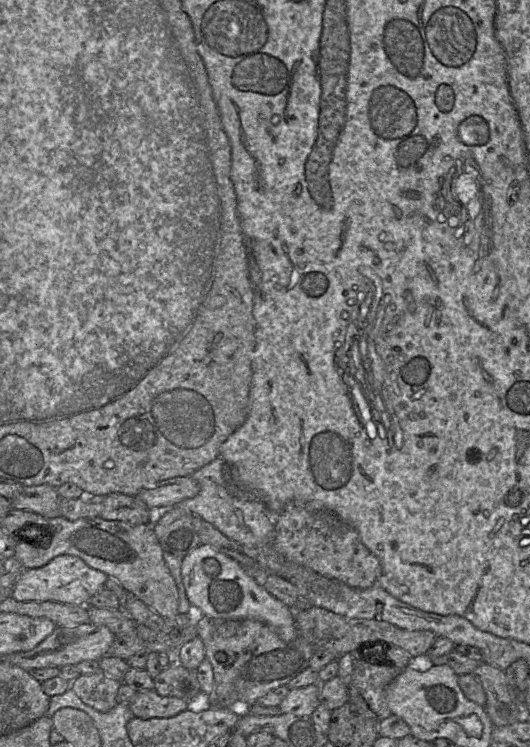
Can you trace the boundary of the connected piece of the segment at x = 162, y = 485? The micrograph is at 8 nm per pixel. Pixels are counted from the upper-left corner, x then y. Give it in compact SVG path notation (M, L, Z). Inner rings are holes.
M183 476L163 480L151 488L142 489L136 497L149 509L174 507L181 501L196 496L199 490L196 480L190 476Z

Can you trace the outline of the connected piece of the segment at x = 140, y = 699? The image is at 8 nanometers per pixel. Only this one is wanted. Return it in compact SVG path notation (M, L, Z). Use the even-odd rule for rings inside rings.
M143 690L128 702L134 717L140 719L170 718L189 710L188 702L176 698L161 696L154 690Z

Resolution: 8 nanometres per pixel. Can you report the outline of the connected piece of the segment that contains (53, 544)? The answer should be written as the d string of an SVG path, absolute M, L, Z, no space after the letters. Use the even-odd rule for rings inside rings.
M60 516L46 519L42 529L30 529L27 527L20 533L24 538L17 541L13 556L22 569L40 568L57 556L74 555L117 580L128 594L133 594L162 618L174 618L179 613L177 587L151 524L133 525L101 517L69 520Z

